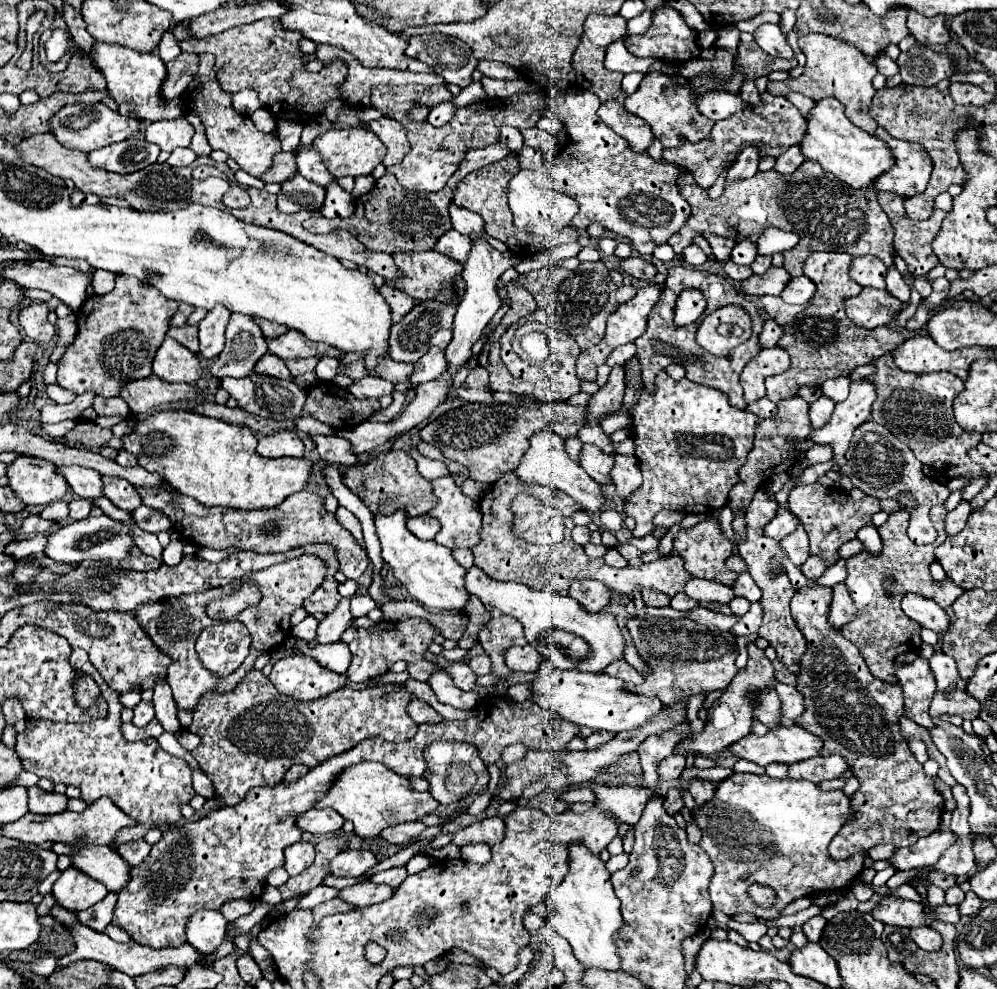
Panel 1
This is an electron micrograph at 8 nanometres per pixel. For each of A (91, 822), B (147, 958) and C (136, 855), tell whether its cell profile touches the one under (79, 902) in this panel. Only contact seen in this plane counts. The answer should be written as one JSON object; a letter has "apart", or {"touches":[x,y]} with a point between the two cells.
{"A":"apart","B":{"touches":[66,908]},"C":"apart"}

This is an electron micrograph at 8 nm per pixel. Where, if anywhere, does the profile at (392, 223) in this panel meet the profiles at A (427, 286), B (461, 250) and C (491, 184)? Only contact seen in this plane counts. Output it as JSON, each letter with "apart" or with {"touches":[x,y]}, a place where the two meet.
{"A":{"touches":[413,251]},"B":{"touches":[442,235]},"C":{"touches":[474,170]}}

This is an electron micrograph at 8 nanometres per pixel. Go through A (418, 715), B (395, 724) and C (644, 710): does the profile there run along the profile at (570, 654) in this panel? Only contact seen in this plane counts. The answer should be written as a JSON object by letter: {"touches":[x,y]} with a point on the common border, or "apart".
{"A":"apart","B":"apart","C":{"touches":[571,669]}}

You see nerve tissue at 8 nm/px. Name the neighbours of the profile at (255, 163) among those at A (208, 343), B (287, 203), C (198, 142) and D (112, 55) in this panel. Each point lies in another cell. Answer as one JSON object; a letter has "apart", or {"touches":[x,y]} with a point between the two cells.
{"A":"apart","B":"apart","C":{"touches":[204,126]},"D":{"touches":[182,104]}}

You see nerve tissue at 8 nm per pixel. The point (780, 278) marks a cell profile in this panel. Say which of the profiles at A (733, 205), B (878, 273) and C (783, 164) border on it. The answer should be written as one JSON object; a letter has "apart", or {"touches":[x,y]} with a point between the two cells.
{"A":{"touches":[787,271]},"B":"apart","C":"apart"}

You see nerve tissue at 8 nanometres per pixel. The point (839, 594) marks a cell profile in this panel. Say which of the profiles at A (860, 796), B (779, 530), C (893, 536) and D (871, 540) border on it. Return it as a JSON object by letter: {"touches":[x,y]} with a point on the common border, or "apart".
{"A":{"touches":[829,611]},"B":"apart","C":{"touches":[854,605]},"D":"apart"}

